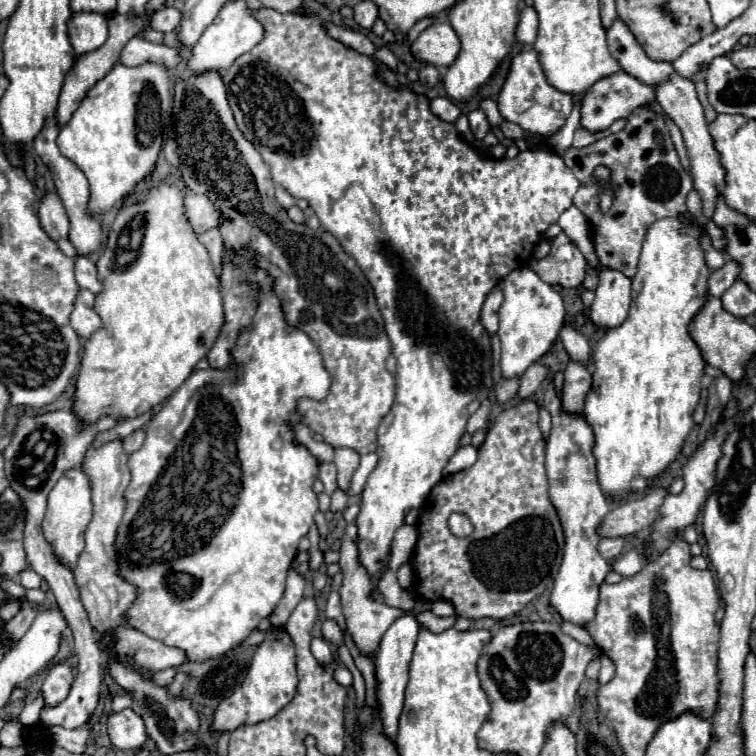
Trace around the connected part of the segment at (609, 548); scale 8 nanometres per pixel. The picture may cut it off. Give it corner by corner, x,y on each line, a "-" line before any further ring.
616,537
616,539
602,539
598,551
600,551
600,555
604,555
604,559
608,561
608,559
614,559
616,555
620,555
622,543
624,543
622,537

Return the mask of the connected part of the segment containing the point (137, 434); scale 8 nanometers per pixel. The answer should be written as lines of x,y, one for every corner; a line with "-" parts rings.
142,429
134,431
132,435
124,437
124,439
122,439
122,443
124,443
124,451
126,451
128,455
132,455
134,451
138,451
138,449
142,447
142,443
144,443
144,431
142,431

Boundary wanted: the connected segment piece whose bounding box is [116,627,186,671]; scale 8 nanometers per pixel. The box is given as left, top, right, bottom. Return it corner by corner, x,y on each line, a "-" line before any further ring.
124,627
124,631
116,631
116,651
132,655
132,659
136,659
136,667
140,669
158,671
186,663
184,651
150,639
134,627

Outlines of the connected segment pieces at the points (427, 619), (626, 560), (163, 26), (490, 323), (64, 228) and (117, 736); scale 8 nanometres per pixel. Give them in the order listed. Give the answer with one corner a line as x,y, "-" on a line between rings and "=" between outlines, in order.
430,609
420,612
416,619
421,626
424,626
428,631
432,631
432,633
442,633
442,631
446,631
454,625
454,617
450,617
450,619
438,617
=
630,549
628,553
624,553
618,561
616,561
616,567
612,567
612,571
628,577
628,575
634,575
642,569
642,555
640,551
636,549
=
172,7
160,9
152,17
152,29
160,31
160,33
170,33
180,27
180,19
182,19
182,15
178,9
172,9
=
494,287
486,301
484,301
484,307
482,307
482,313
480,313
480,323
484,323
484,329
488,331
488,335
496,335
498,331
498,309
502,305
502,291
498,287
=
48,193
40,205
40,227
52,241
68,239
68,217
56,193
=
132,709
108,715
108,737
112,745
122,751
140,749
148,739
144,721

